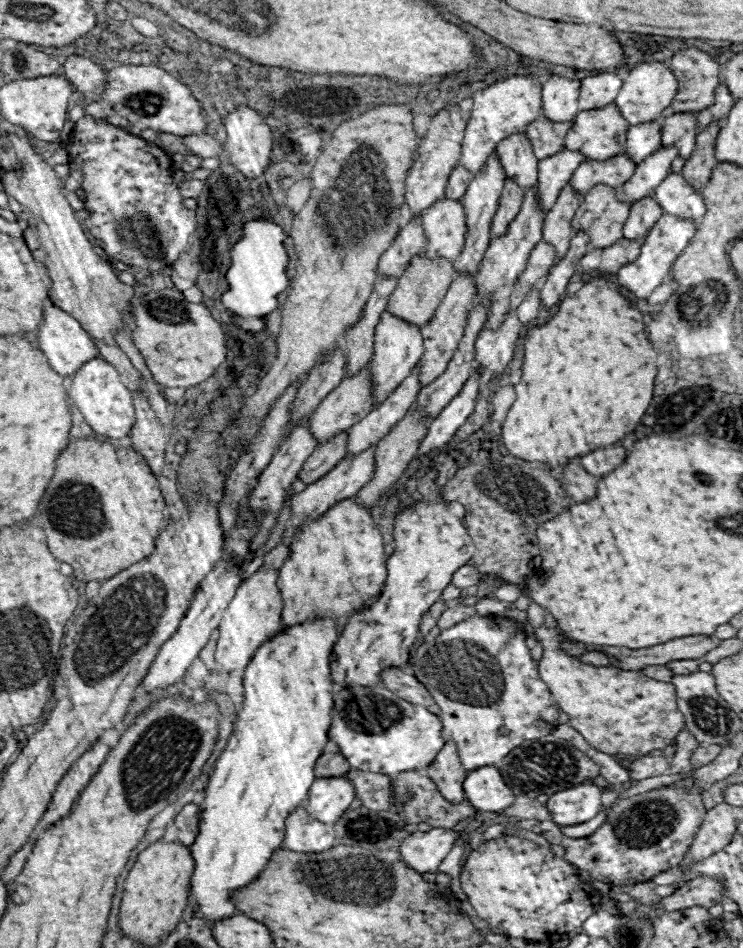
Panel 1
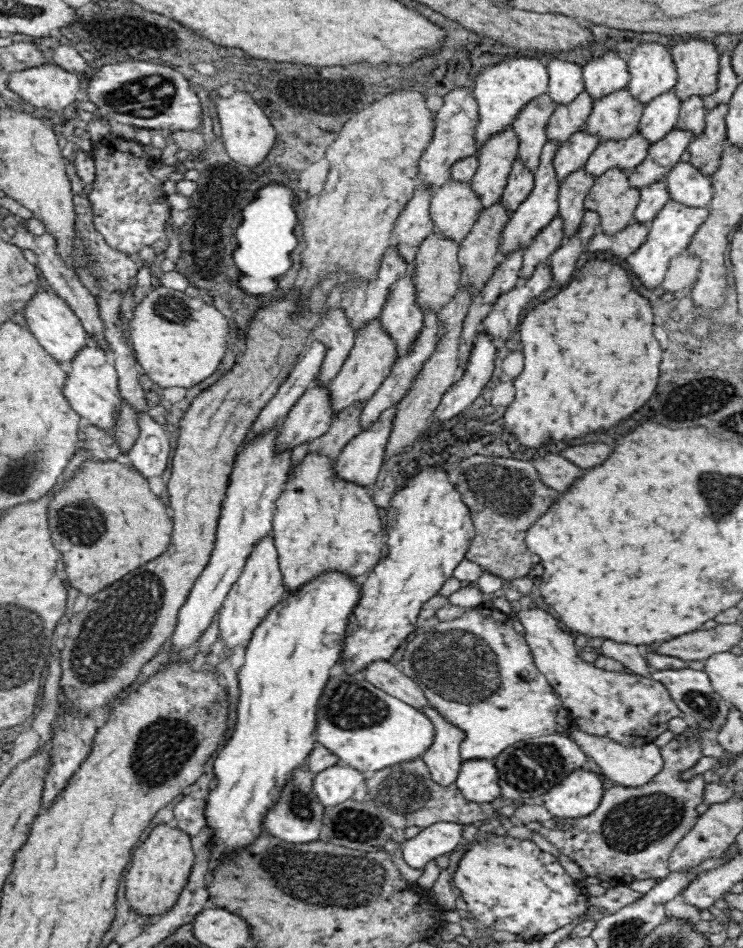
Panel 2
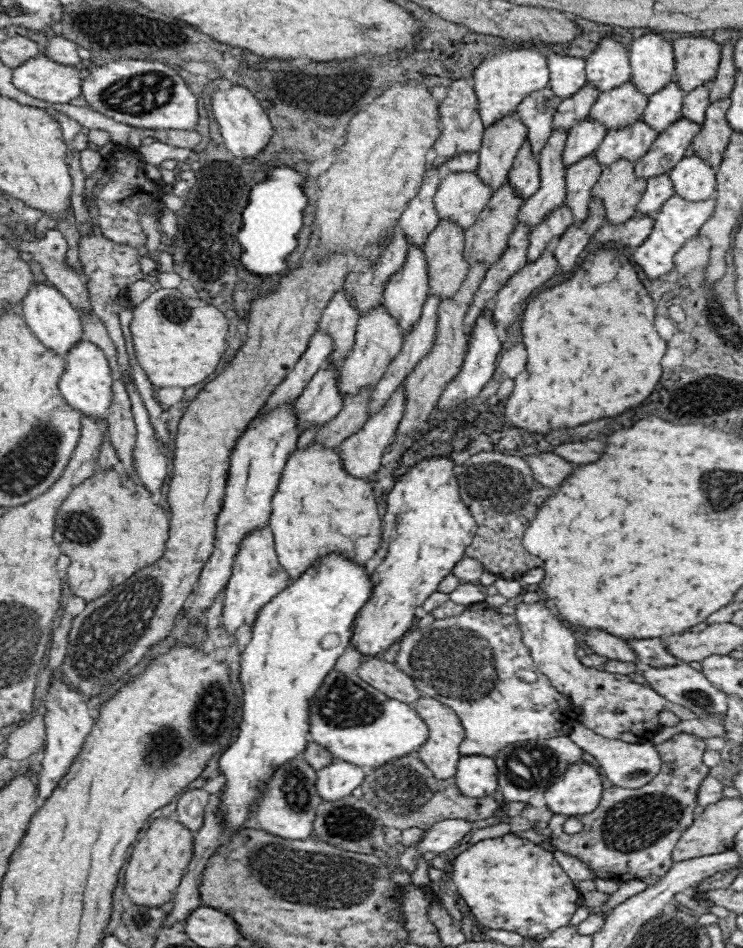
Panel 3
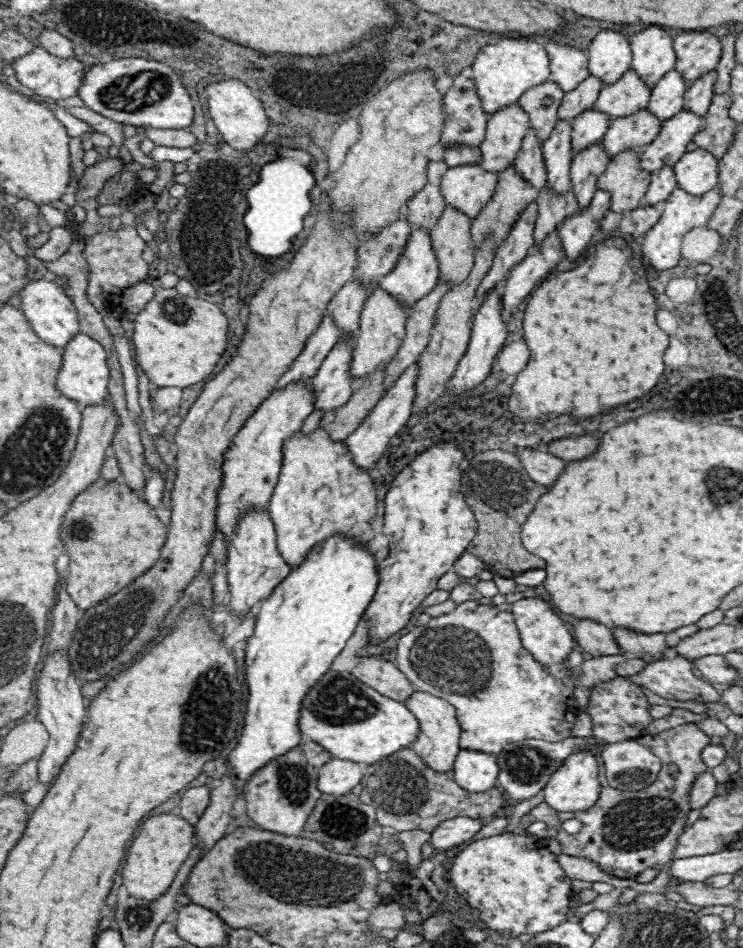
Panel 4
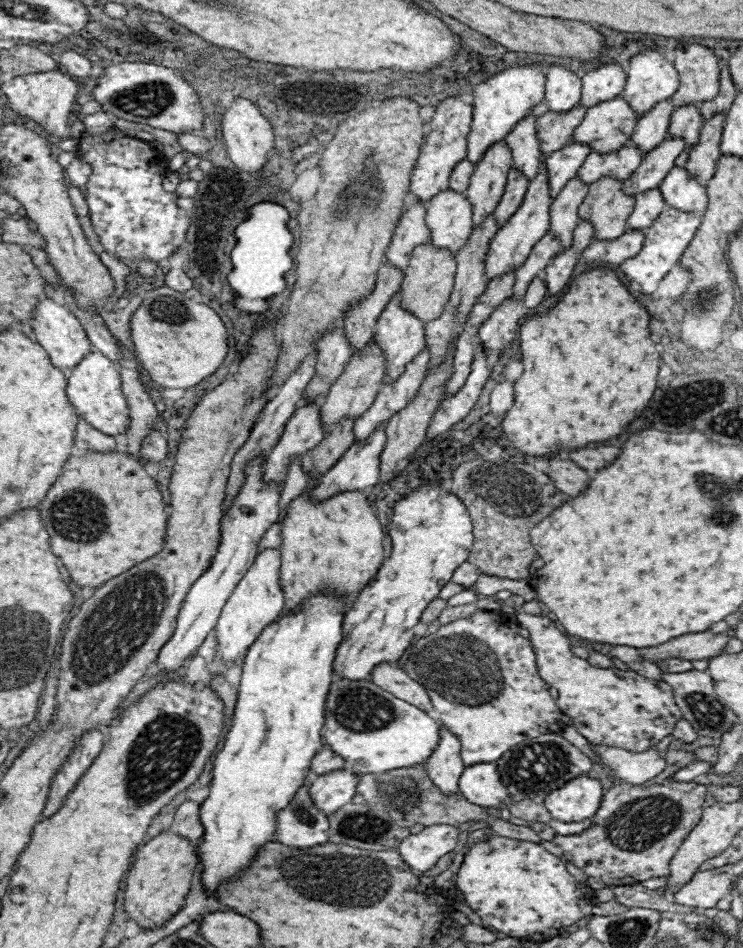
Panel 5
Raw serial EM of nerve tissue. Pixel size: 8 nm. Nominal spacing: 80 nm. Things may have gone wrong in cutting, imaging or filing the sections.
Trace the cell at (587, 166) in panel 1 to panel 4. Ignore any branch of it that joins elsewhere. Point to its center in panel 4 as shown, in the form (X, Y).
(632, 133)

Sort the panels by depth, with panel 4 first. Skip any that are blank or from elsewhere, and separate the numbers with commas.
4, 3, 2, 5, 1

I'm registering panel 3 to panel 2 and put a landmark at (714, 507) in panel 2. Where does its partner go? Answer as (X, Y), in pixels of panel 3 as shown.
(714, 507)

